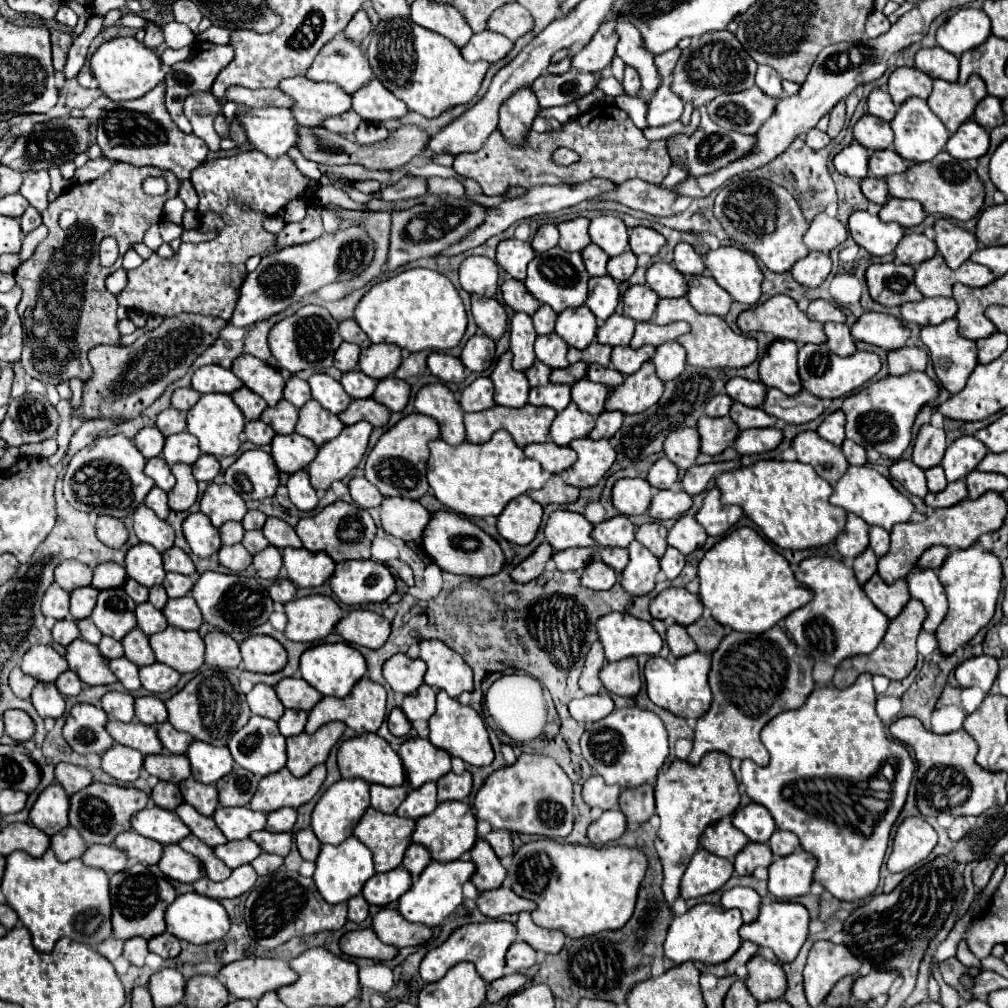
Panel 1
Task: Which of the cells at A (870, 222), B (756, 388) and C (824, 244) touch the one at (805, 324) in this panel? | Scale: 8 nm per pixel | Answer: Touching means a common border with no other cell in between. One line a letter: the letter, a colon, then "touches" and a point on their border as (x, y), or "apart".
A: apart
B: apart
C: apart

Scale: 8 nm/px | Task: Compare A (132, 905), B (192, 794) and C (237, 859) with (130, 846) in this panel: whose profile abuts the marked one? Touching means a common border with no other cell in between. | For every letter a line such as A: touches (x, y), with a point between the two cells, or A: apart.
A: touches (140, 863)
B: apart
C: apart

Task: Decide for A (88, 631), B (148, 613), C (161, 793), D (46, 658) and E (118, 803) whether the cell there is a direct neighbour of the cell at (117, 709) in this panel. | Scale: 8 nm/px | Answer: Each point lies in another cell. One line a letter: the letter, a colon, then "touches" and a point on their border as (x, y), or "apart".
A: apart
B: apart
C: apart
D: apart
E: apart

